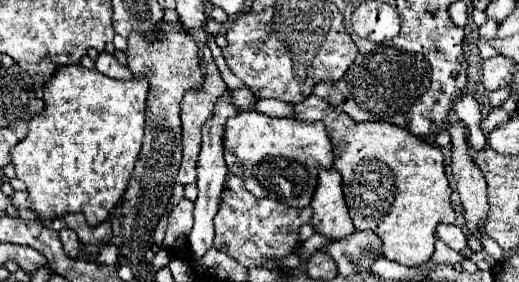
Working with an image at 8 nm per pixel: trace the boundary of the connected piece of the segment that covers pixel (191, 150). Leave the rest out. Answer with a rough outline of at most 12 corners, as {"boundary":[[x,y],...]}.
{"boundary":[[202,46],[204,84],[180,104],[182,166],[176,182],[196,182],[200,130],[226,84]]}

